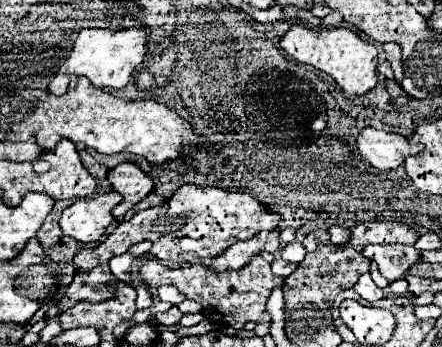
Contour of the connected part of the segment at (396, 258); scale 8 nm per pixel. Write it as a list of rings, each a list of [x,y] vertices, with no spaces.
[[[370,245],[362,253],[378,263],[378,271],[388,281],[400,279],[414,263],[422,261],[422,251],[410,245]]]

